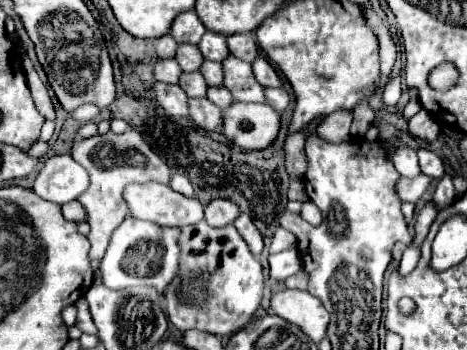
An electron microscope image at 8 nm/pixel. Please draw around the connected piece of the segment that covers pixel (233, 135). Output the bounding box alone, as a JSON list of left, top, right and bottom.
[221,102,279,150]

